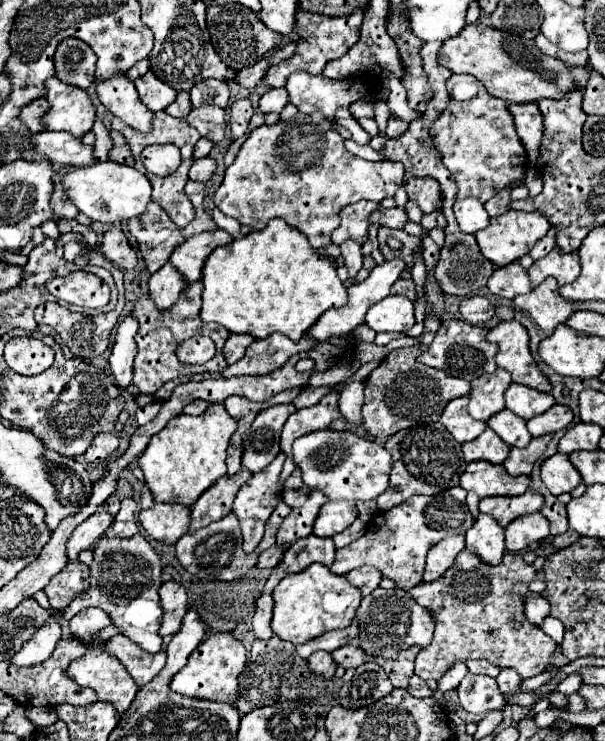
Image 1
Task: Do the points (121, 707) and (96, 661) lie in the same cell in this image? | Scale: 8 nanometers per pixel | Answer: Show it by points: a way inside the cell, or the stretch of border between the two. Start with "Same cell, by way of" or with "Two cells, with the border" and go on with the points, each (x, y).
Same cell, by way of (111, 685)

